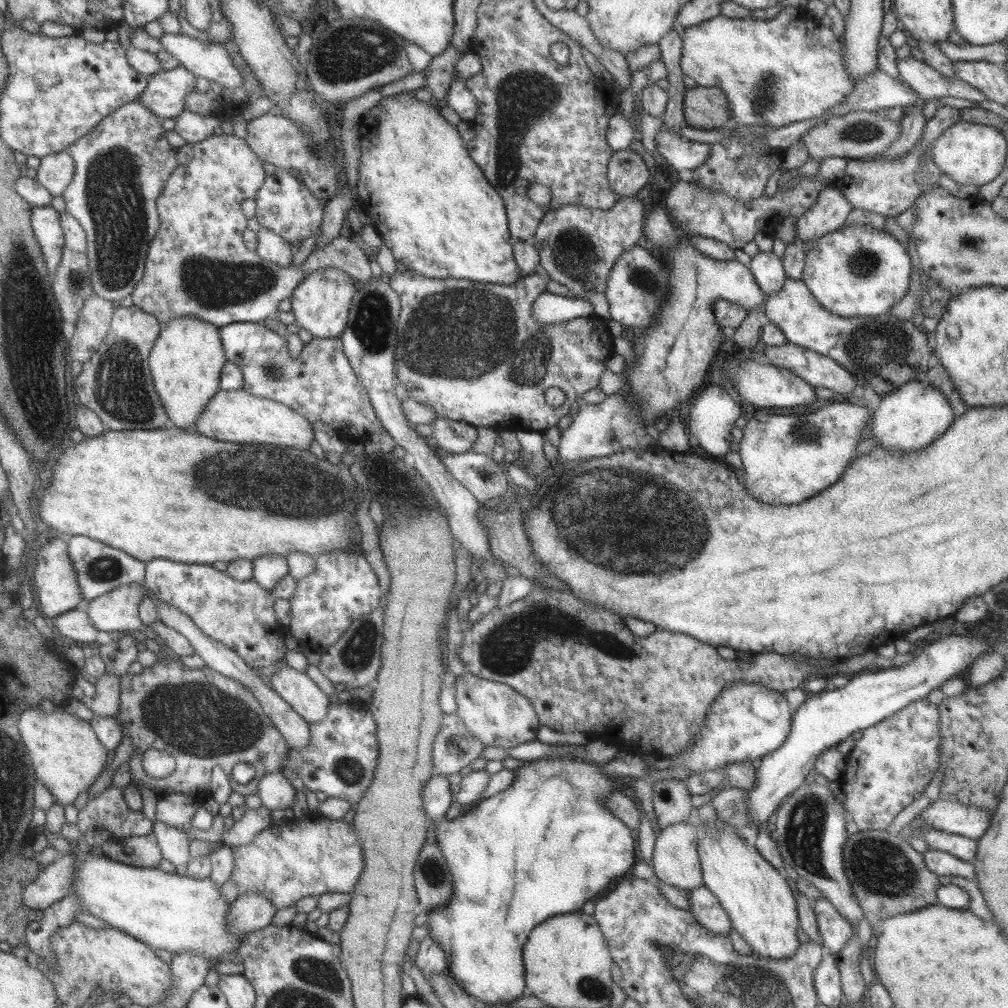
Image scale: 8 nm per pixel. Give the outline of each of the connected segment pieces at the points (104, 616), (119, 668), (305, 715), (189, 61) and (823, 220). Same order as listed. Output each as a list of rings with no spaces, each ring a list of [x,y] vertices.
[[[125,584],[97,596],[83,608],[97,632],[142,631],[144,627],[138,617],[138,607],[145,598],[143,585]]]
[[[127,633],[119,640],[113,640],[109,644],[99,646],[96,653],[104,662],[107,673],[123,677],[129,674],[129,664],[135,662],[137,648],[134,638]]]
[[[285,664],[270,676],[270,683],[276,694],[308,724],[321,722],[327,715],[328,697],[305,673]]]
[[[164,32],[158,39],[160,40],[162,49],[177,59],[178,64],[184,66],[195,77],[204,78],[209,84],[217,83],[221,84],[223,89],[229,89],[233,105],[241,105],[240,111],[245,107],[245,104],[248,104],[247,92],[241,88],[243,80],[241,80],[240,70],[235,66],[224,44],[208,42],[208,40],[200,41],[179,33],[167,34]]]
[[[832,185],[822,188],[807,212],[796,218],[796,239],[803,246],[808,240],[838,230],[849,218],[850,211],[853,211],[851,205]]]

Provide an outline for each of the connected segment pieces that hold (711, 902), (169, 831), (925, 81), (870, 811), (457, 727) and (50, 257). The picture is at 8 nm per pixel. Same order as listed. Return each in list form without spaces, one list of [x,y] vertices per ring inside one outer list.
[[[703,885],[690,890],[690,910],[695,920],[707,930],[727,935],[731,923],[715,895]]]
[[[154,820],[152,833],[156,836],[157,846],[162,858],[173,864],[175,872],[182,872],[189,857],[189,844],[187,835],[174,826],[167,826],[161,820]]]
[[[913,57],[896,58],[895,63],[899,79],[921,98],[928,101],[941,96],[965,98],[965,100],[979,102],[987,101],[983,93],[963,82],[959,78],[945,78],[933,67]]]
[[[921,698],[921,700],[909,702],[905,708],[897,710],[889,718],[884,718],[861,731],[862,737],[854,741],[853,748],[847,754],[845,770],[838,779],[845,797],[845,810],[858,830],[885,829],[900,810],[922,796],[924,788],[939,766],[938,722],[937,706],[928,702],[926,698]]]
[[[443,713],[441,718],[432,742],[431,762],[434,774],[447,777],[481,757],[484,744],[470,734],[455,713]]]
[[[51,206],[32,207],[30,224],[35,240],[40,246],[44,263],[49,274],[56,269],[64,236],[59,224],[59,214]]]

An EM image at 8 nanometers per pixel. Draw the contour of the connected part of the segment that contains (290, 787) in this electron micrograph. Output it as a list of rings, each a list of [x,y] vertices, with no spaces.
[[[280,771],[265,774],[257,783],[257,796],[261,804],[269,809],[290,808],[294,803],[298,784],[285,778]]]

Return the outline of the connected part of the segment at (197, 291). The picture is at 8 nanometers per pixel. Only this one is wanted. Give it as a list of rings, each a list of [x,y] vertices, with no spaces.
[[[211,134],[205,140],[199,143],[193,143],[193,157],[188,164],[177,165],[175,170],[167,177],[164,189],[162,193],[159,194],[156,200],[156,209],[159,218],[159,227],[157,228],[157,233],[151,239],[148,246],[148,251],[146,254],[146,259],[144,262],[143,276],[139,279],[139,282],[133,287],[130,297],[132,300],[132,305],[140,308],[143,312],[152,314],[159,322],[166,323],[170,318],[180,317],[180,316],[192,316],[200,318],[210,325],[216,327],[222,327],[235,322],[256,322],[262,323],[267,317],[273,316],[275,314],[277,304],[280,300],[284,298],[289,298],[292,290],[303,280],[305,276],[315,276],[319,273],[321,269],[327,267],[338,268],[343,272],[346,272],[355,282],[363,283],[367,282],[371,277],[369,271],[369,261],[366,257],[366,249],[358,243],[356,239],[348,239],[347,237],[339,234],[335,238],[332,238],[331,242],[328,242],[323,248],[318,248],[313,250],[303,261],[301,269],[297,267],[292,267],[290,264],[287,266],[277,266],[268,260],[261,258],[255,251],[249,250],[242,241],[242,234],[246,230],[246,219],[242,214],[241,201],[249,199],[254,199],[258,188],[263,184],[264,178],[266,177],[263,168],[261,167],[262,161],[257,158],[255,153],[247,147],[245,140],[238,138],[233,134],[214,135]]]

